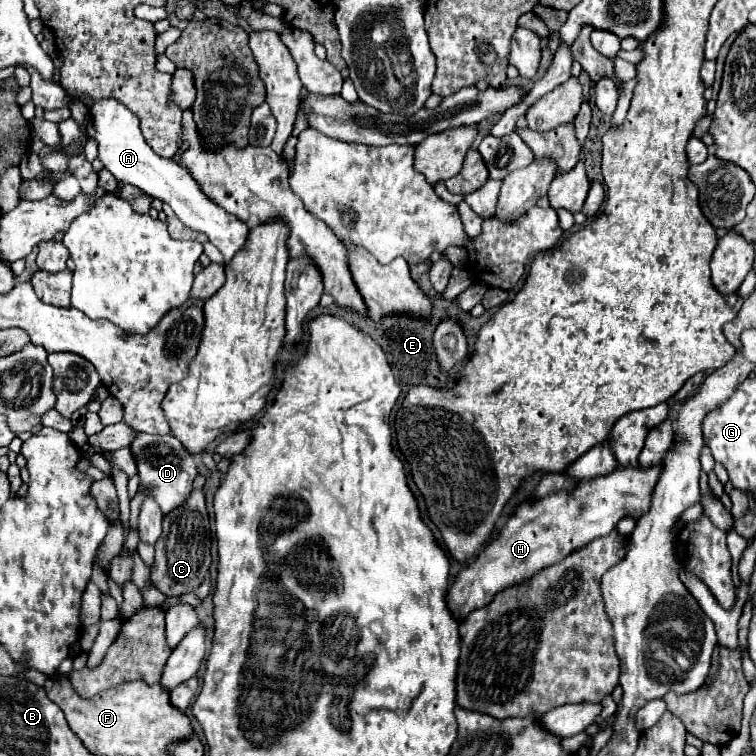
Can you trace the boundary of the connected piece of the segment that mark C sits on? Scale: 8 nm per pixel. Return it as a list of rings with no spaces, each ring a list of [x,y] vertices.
[[[193,490],[189,502],[181,504],[175,514],[175,536],[167,532],[155,544],[155,564],[151,566],[151,582],[157,590],[167,596],[179,596],[193,592],[201,586],[211,566],[211,536],[209,536],[209,514],[205,508],[205,498],[201,490]]]

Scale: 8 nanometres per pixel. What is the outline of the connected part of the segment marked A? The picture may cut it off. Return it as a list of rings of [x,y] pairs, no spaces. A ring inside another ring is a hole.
[[[111,98],[101,102],[91,102],[89,110],[91,110],[91,120],[87,124],[87,132],[99,142],[99,160],[105,164],[105,168],[119,182],[137,186],[141,192],[169,204],[185,226],[207,234],[211,244],[217,246],[219,252],[223,254],[225,264],[231,262],[233,254],[237,254],[237,250],[243,248],[249,228],[239,218],[233,218],[233,214],[225,212],[221,206],[209,200],[183,166],[153,154],[151,146],[143,140],[137,116],[125,110],[121,102],[113,102]]]

